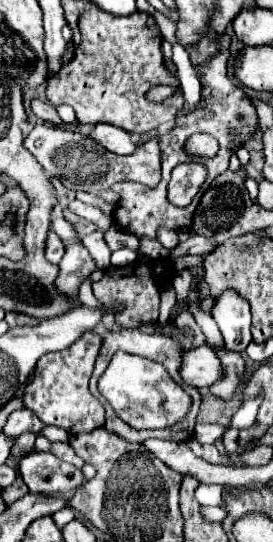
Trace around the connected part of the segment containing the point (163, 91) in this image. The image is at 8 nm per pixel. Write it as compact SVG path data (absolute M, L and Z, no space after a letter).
M160 84L160 86L150 88L150 90L146 92L146 98L148 98L150 102L166 102L168 98L172 98L172 96L174 96L174 90L176 90L176 86Z

